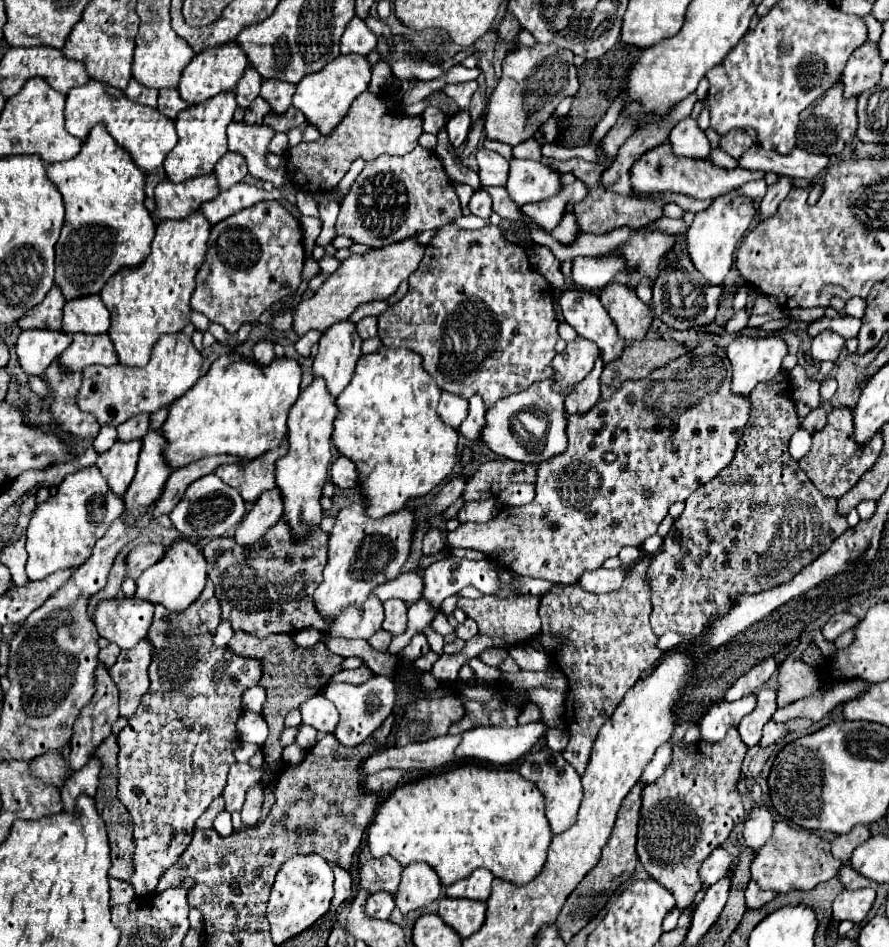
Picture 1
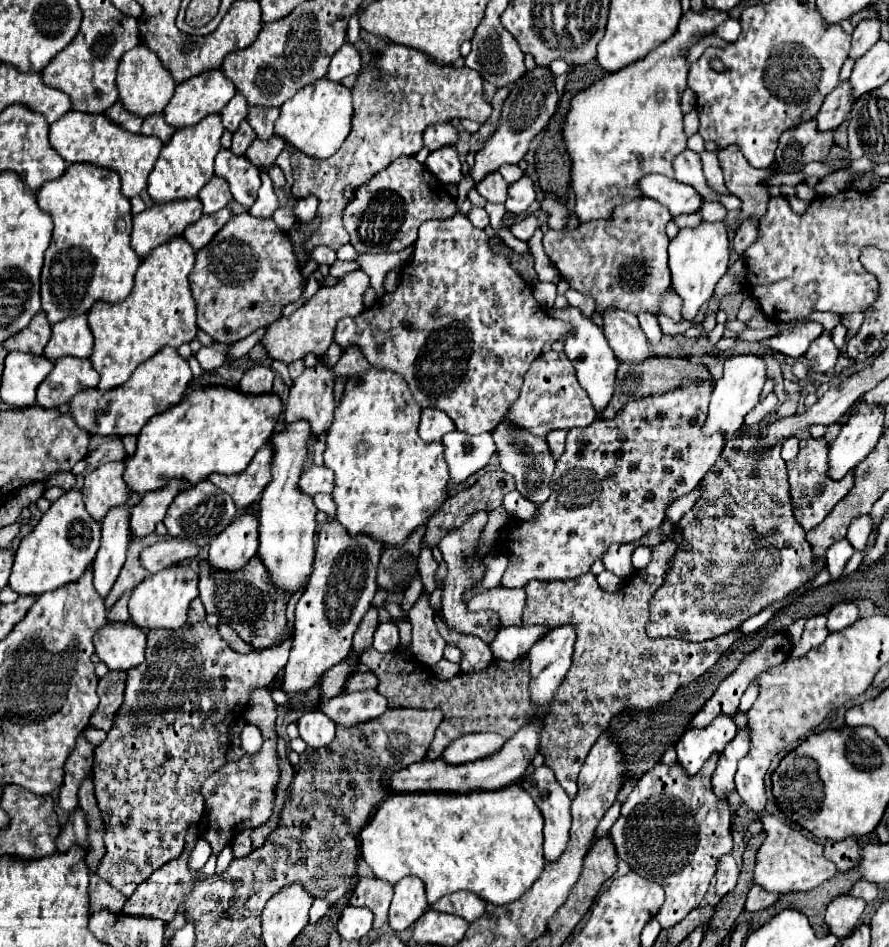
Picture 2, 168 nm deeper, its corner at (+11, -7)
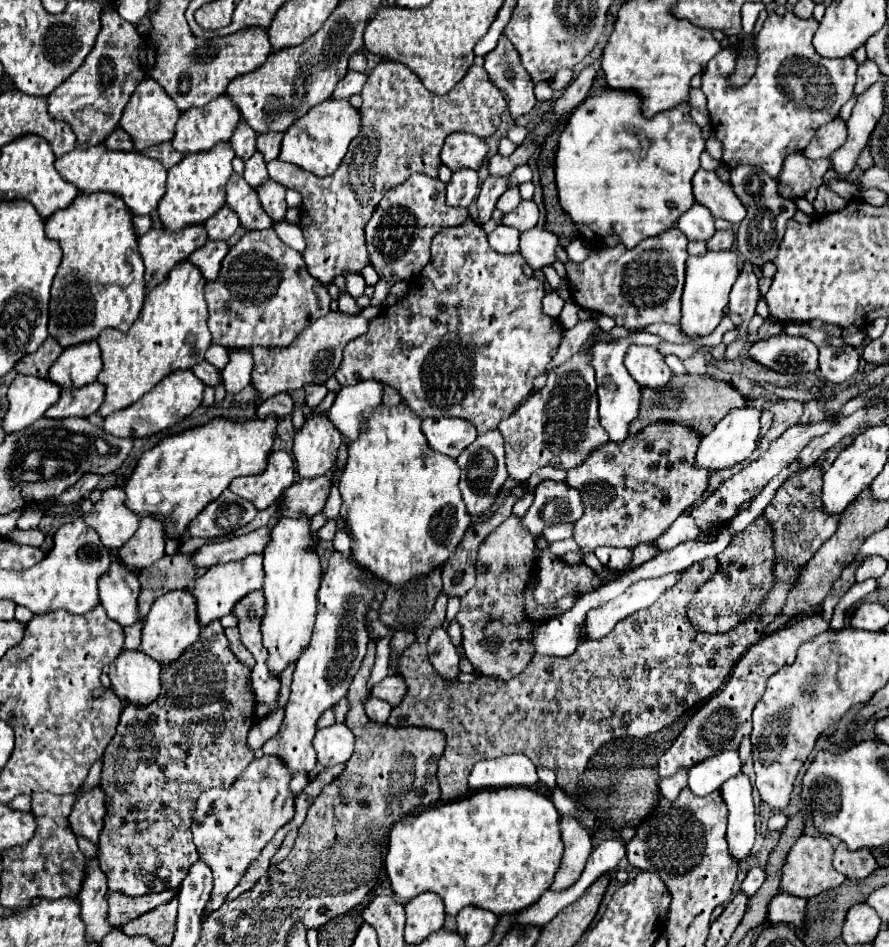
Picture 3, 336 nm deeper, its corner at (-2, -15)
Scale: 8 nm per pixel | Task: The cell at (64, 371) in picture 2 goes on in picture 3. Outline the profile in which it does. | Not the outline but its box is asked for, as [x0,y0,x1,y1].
[46,384,104,418]

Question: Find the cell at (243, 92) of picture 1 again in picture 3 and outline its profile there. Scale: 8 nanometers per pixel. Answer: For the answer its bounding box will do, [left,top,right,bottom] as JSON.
[230,120,256,160]

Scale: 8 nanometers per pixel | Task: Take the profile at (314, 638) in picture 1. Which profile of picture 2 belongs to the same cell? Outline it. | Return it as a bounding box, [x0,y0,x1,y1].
[93,598,291,896]

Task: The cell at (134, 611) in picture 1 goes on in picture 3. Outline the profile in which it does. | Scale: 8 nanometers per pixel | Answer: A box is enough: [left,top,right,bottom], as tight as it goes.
[110,650,160,706]

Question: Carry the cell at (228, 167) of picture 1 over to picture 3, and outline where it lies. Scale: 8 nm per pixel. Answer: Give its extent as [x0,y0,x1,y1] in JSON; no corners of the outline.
[204,206,238,242]

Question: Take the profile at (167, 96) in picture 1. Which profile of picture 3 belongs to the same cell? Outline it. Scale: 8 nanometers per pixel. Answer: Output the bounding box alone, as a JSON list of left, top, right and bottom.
[146,142,184,170]

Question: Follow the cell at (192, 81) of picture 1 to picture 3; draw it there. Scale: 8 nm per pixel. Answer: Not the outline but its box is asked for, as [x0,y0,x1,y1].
[172,94,240,154]

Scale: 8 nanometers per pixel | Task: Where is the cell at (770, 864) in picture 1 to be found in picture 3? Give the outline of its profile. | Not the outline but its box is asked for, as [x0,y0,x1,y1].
[780,836,846,898]

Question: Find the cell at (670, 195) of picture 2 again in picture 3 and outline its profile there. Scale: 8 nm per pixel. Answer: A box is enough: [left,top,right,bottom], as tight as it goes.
[676,204,716,240]

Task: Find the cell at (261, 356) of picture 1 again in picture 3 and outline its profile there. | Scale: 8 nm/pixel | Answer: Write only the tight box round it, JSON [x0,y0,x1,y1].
[258,394,294,420]

